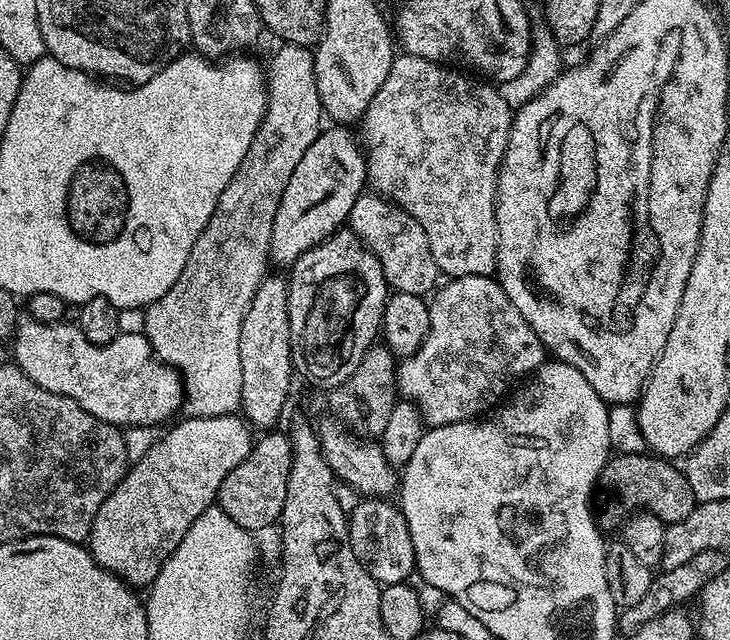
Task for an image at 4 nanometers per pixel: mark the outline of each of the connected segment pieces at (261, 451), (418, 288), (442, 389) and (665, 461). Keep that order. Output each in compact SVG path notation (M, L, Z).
M268 430L263 433L264 436L255 441L250 450L250 454L226 478L220 487L218 497L218 507L226 513L238 526L242 526L247 532L260 534L263 528L268 528L279 521L282 514L282 506L286 498L286 482L290 478L290 462L292 461L292 444L288 441L287 435L280 430Z
M361 194L358 202L354 202L354 210L350 210L346 224L371 250L374 258L378 258L389 289L427 297L437 287L442 273L434 262L426 230L422 230L422 226L418 226L400 205L379 194Z
M453 276L444 283L435 289L431 297L428 306L430 330L422 346L418 346L414 354L403 357L396 365L396 387L399 395L407 403L416 406L425 425L434 428L487 413L509 395L508 387L515 380L523 381L531 377L546 359L544 343L538 338L538 334L534 334L534 330L530 330L526 318L518 314L514 302L506 298L506 290L502 290L499 280L492 276Z
M647 451L638 454L621 452L613 455L600 472L598 496L604 509L599 509L598 523L601 529L619 529L623 525L630 510L640 509L654 514L665 525L682 522L682 518L690 518L698 501L694 498L694 490L690 490L690 482L686 478L683 467L676 468L671 459Z

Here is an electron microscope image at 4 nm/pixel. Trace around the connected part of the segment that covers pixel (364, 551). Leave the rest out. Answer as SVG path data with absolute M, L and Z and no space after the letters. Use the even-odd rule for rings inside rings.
M361 499L357 507L350 513L348 533L350 534L350 542L354 546L354 554L358 558L358 562L362 562L364 569L367 570L381 586L386 584L403 584L409 579L408 575L413 575L416 567L414 542L410 542L410 530L406 526L406 518L400 513L399 507L397 507L391 499Z

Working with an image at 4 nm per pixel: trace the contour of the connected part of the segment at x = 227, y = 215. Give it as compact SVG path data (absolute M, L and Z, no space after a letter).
M281 43L279 47L272 61L266 64L268 105L254 134L254 142L250 142L250 150L246 150L246 158L242 158L242 166L238 166L234 178L230 178L230 186L222 190L210 222L206 222L198 242L194 242L194 250L190 250L190 258L186 258L182 274L178 274L178 282L143 313L142 335L150 342L152 355L175 368L184 382L182 408L188 416L231 416L240 412L242 358L238 358L238 334L242 334L242 318L246 318L250 298L266 275L264 263L267 265L270 260L270 234L282 190L286 190L286 182L290 182L290 174L294 174L294 166L298 166L310 142L322 131L313 53L302 44Z

